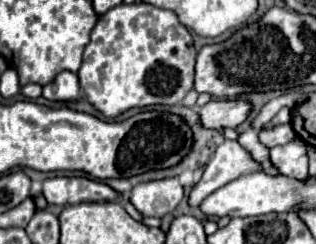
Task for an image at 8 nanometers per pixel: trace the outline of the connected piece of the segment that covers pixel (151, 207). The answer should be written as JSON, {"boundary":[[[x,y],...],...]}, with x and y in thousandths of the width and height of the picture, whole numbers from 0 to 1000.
{"boundary":[[[525,730],[525,738],[481,738],[437,754],[411,787],[411,828],[449,885],[494,885],[513,893],[570,836],[582,803],[582,779],[563,746],[563,730]]]}

